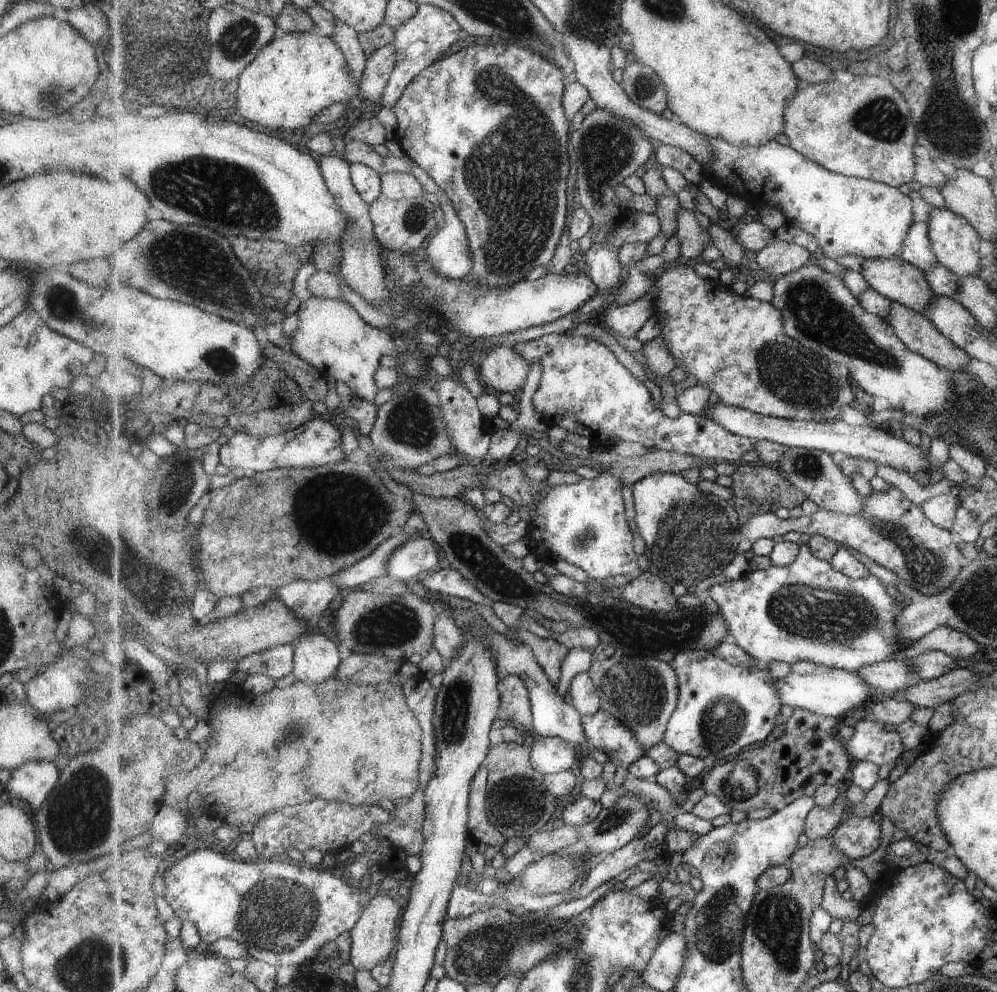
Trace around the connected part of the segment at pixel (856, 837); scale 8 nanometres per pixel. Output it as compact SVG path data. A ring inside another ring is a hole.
M847 815L833 835L836 850L847 859L859 859L873 854L881 846L881 824L871 817L860 818Z

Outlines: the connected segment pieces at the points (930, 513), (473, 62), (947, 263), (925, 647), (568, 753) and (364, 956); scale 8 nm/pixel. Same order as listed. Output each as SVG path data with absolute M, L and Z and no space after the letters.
M953 491L947 495L933 496L922 504L923 512L933 524L951 531L957 520L957 510L962 505L961 499L962 496Z
M493 40L493 44L482 47L475 45L462 48L448 57L443 57L425 68L401 94L399 102L393 106L398 118L397 134L395 141L411 160L421 167L428 176L445 192L449 201L455 208L457 216L468 231L469 248L471 248L471 260L473 260L474 282L485 284L485 286L495 286L495 288L506 288L513 286L517 282L525 281L527 274L539 266L549 264L555 256L555 250L559 246L559 240L565 234L565 222L567 222L567 206L569 206L569 196L567 196L567 178L569 178L569 150L570 134L572 126L565 114L563 106L564 94L567 83L566 75L557 64L549 62L547 58L535 54L529 48L521 48L520 44L507 42L506 40Z
M932 208L929 212L929 236L933 252L940 264L952 271L958 277L978 276L981 268L981 255L979 253L980 234L964 216L955 214L947 208Z
M939 626L915 645L910 646L908 655L916 657L926 651L942 651L955 658L971 658L979 652L979 644L967 634L949 626Z
M539 736L532 746L532 766L543 776L568 771L577 760L581 761L578 750L559 737Z
M392 889L379 891L377 895L366 906L363 916L356 926L350 931L352 937L352 950L350 951L350 962L357 970L373 971L378 965L384 964L391 956L395 955L395 947L398 938L397 920L401 916L401 906L393 897Z

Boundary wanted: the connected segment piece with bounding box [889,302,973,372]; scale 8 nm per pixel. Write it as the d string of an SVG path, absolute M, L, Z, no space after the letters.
M893 302L891 304L889 323L895 328L897 336L909 347L909 350L925 356L925 358L932 360L940 367L945 367L953 372L965 372L964 367L968 363L968 360L973 359L965 350L962 350L959 345L953 342L951 338L947 338L926 315L919 314L915 310L909 310L908 306L903 306L899 302Z

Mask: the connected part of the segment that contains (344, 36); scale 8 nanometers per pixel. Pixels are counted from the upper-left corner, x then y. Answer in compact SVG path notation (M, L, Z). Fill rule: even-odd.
M338 21L337 30L333 32L331 38L344 51L345 58L349 62L349 68L351 68L351 74L355 78L361 78L364 75L368 58L359 40L358 30L345 24L345 22Z

